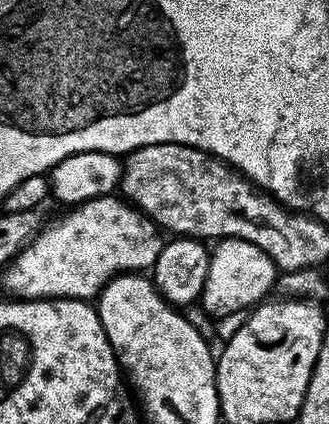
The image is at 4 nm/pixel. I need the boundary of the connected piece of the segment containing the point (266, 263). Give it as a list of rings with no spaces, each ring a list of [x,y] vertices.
[[[235,237],[218,240],[211,249],[207,283],[201,293],[205,312],[213,319],[220,319],[232,312],[252,310],[270,296],[278,276],[279,270],[272,259],[255,243]]]

